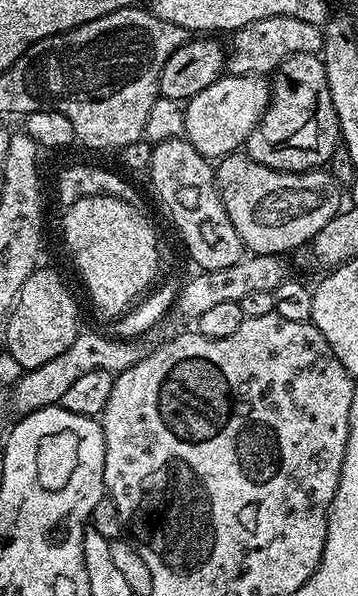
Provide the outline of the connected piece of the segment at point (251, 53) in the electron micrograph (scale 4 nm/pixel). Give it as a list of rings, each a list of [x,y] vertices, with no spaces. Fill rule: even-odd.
[[[270,16],[266,20],[254,20],[254,24],[246,24],[246,28],[231,35],[230,41],[232,50],[230,46],[226,54],[226,70],[229,75],[268,76],[292,54],[319,55],[324,46],[324,31],[321,27],[306,24],[304,20],[294,20],[290,16]]]

